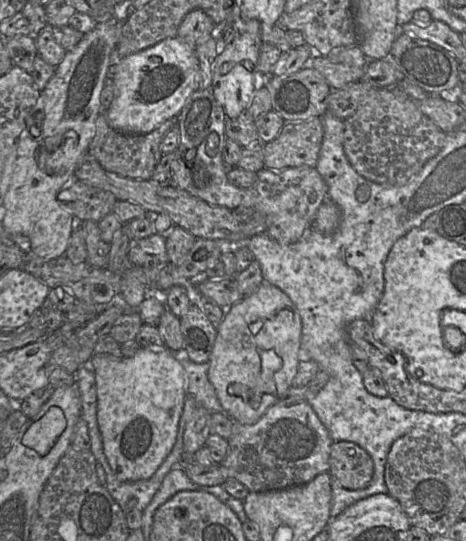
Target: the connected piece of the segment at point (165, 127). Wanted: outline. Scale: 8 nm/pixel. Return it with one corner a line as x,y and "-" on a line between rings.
101,112
96,118
95,134
89,144
88,152
107,171
130,179
150,180
163,156
161,151
162,140
165,134
175,125
176,118
171,118
148,134
125,135
111,128
106,116

